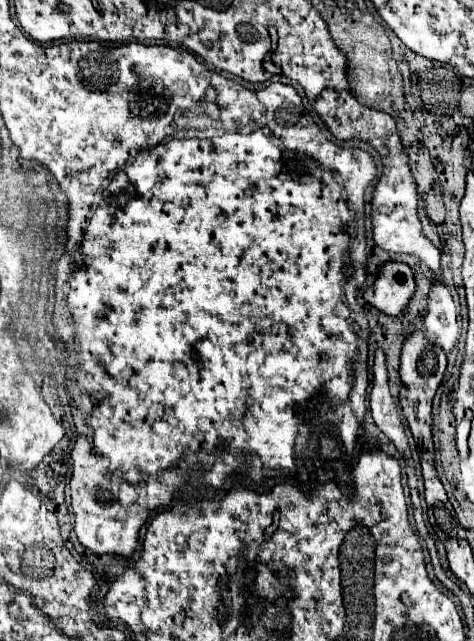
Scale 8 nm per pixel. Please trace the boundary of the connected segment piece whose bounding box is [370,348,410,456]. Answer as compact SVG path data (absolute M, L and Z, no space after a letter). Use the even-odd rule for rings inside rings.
M380 348L376 350L376 356L374 356L374 382L372 382L372 392L370 392L370 412L372 412L376 426L396 444L398 452L402 456L410 456L404 426L402 426L398 410L392 402L390 390L388 390L386 356Z

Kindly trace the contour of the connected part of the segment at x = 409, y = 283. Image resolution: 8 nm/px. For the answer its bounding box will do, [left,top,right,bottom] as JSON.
[364,262,416,316]

